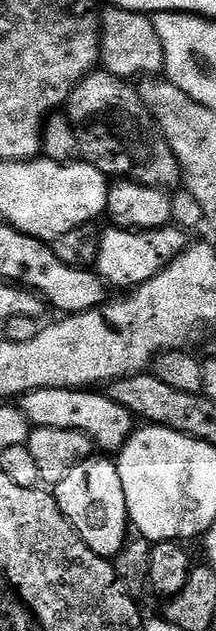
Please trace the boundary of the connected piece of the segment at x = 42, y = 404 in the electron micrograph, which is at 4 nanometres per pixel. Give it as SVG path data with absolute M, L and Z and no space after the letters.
M39 389L19 398L18 408L28 418L29 426L38 429L78 429L89 437L97 450L108 455L119 454L134 432L132 413L100 391Z

